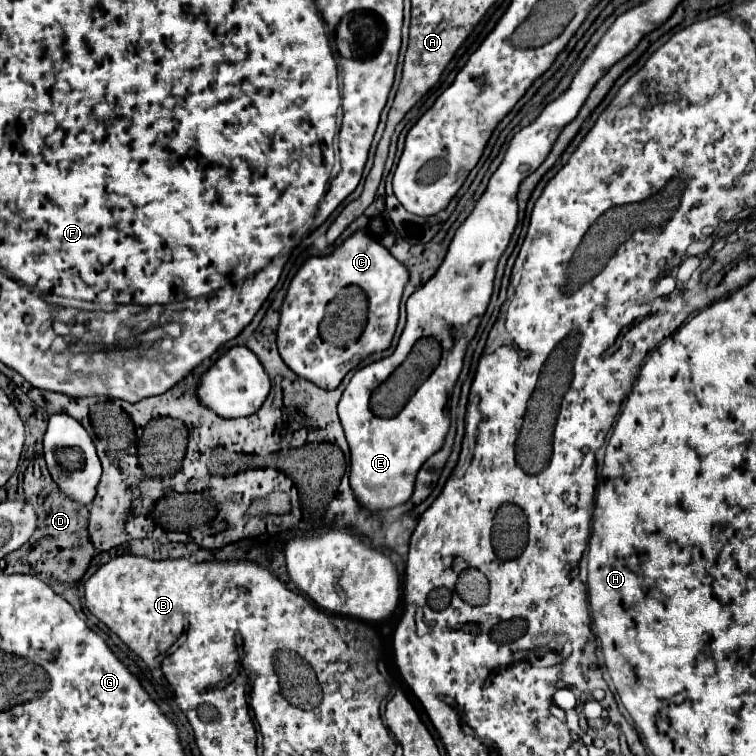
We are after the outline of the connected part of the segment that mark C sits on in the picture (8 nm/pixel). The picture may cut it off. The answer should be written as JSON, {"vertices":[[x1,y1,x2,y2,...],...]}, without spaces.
{"vertices":[[356,231,350,235,340,247,336,247,330,255,310,257,294,275,286,299,280,309,280,325,278,325,278,351,282,361,306,381,318,381,318,387,326,385,328,391,342,381,330,381,326,377,326,369,322,369,322,361,318,361,318,349,322,349,322,339,318,333,318,325,324,319,326,303,334,299,340,287,360,285,368,295,368,325,360,337,362,359,368,355,386,351,392,343,396,325,398,325,398,307,400,297,410,279,410,273,404,263,400,263,378,239,374,239,366,231]]}

